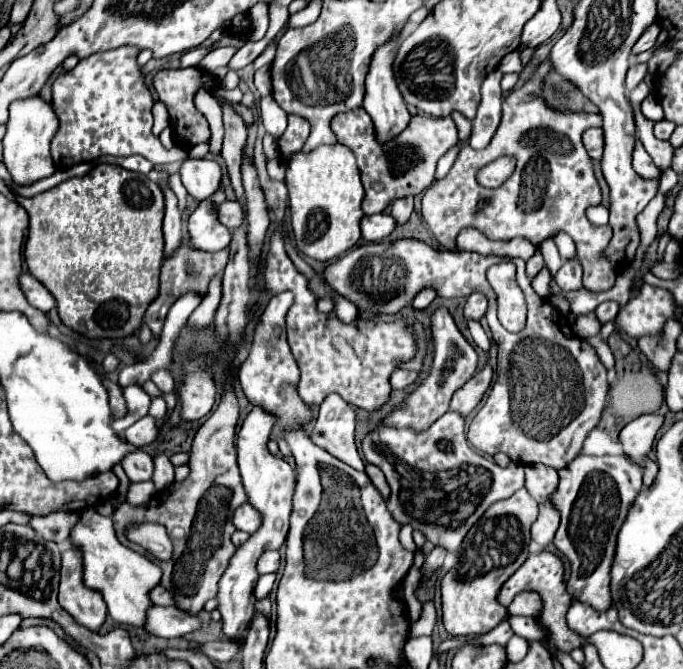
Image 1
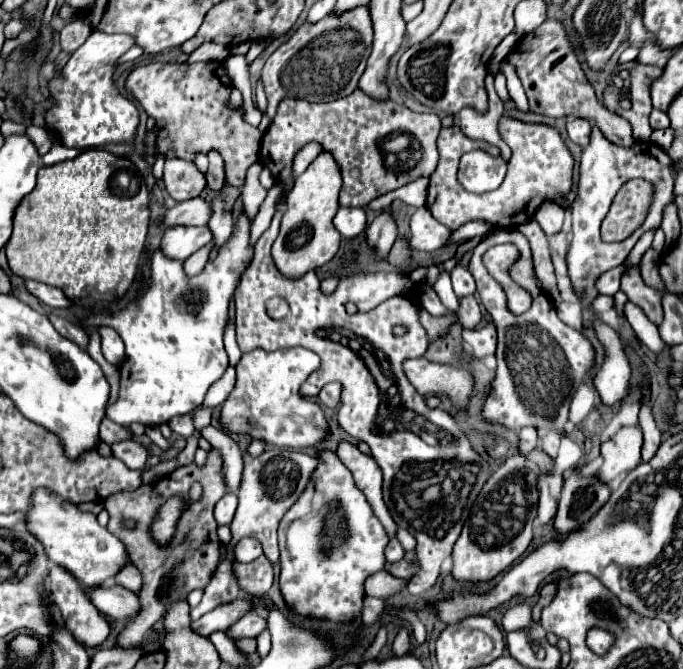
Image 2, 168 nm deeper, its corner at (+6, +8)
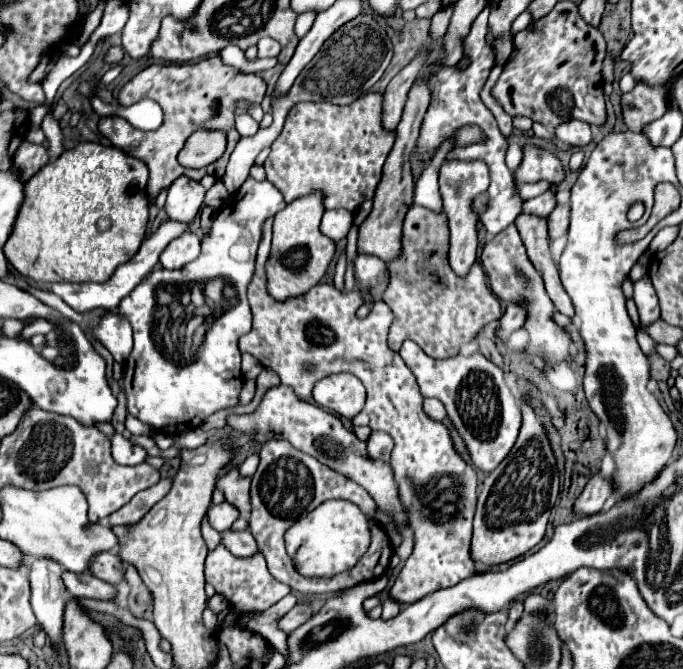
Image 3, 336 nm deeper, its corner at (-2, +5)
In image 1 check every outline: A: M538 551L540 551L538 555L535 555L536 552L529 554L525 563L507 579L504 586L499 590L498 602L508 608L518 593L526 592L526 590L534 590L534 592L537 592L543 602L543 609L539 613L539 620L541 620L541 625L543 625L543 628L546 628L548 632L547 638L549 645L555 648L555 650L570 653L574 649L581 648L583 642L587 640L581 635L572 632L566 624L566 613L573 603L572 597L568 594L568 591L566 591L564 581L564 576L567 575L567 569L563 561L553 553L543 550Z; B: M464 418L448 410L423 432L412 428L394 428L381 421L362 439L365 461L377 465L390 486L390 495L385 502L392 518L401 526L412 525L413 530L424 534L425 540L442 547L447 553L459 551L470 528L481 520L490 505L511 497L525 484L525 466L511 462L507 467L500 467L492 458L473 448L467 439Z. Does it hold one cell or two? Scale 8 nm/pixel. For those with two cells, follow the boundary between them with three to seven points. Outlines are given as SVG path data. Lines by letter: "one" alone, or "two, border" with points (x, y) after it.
A: one
B: one

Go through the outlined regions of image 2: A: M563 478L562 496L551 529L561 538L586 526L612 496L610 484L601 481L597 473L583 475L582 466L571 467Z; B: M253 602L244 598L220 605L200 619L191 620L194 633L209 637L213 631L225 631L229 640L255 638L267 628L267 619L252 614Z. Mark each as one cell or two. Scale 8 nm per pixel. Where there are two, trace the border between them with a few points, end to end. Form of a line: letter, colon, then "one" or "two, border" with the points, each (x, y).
A: one
B: two, border (250, 612), (248, 611), (224, 630)

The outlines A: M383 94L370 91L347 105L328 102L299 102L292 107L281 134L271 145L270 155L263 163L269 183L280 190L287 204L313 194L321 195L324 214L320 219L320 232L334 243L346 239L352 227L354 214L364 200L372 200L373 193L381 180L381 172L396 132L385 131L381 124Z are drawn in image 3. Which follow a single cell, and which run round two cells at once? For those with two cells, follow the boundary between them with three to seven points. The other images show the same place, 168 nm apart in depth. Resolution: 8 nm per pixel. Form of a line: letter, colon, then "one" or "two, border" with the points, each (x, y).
A: two, border (325, 211), (327, 209), (343, 208), (352, 213)

